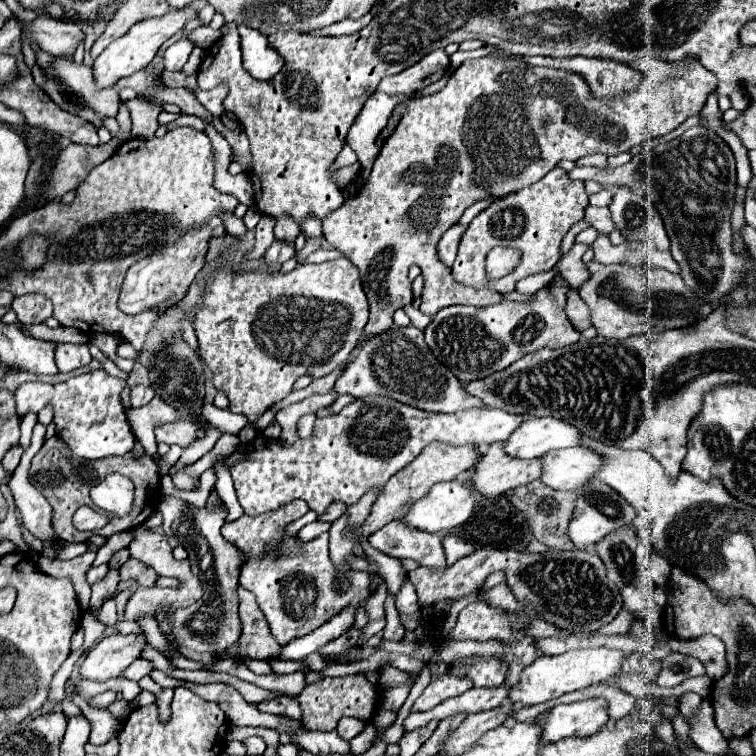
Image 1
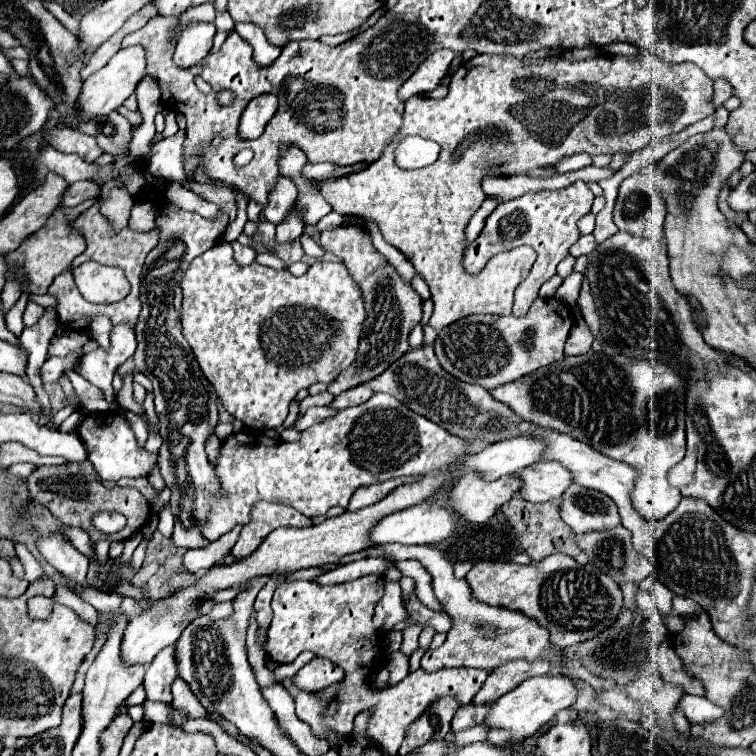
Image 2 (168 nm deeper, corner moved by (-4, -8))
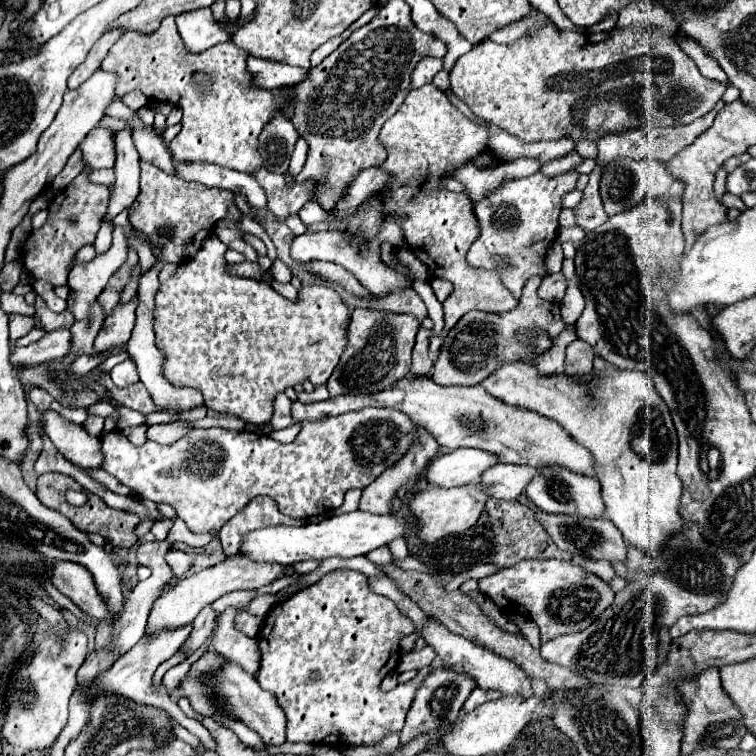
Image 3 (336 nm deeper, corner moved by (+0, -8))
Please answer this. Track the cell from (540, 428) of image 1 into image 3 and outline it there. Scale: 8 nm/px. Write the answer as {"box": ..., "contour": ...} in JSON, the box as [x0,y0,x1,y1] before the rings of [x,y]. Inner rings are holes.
{"box":[425,448,497,488],"contour":[[[459,448],[431,460],[425,472],[425,480],[443,488],[465,486],[479,480],[481,474],[497,462],[497,456],[491,456],[489,452],[477,448]]]}

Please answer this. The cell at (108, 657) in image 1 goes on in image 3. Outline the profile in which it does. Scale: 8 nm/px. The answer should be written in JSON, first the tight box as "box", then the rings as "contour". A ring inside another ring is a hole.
{"box":[147,556,285,632],"contour":[[[245,556],[225,558],[221,564],[215,564],[207,570],[201,570],[197,574],[191,574],[179,580],[179,584],[173,590],[159,596],[149,612],[147,632],[159,632],[163,628],[179,628],[179,626],[191,624],[201,608],[215,602],[223,594],[229,594],[233,590],[249,590],[249,588],[261,588],[265,584],[271,584],[273,580],[283,576],[283,570],[285,568],[279,564],[257,564]]]}

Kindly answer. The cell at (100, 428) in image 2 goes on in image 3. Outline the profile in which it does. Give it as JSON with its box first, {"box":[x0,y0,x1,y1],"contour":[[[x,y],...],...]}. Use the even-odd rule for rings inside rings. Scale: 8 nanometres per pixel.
{"box":[101,408,417,534],"contour":[[[363,408],[359,412],[347,412],[319,422],[303,422],[303,430],[291,444],[281,444],[261,432],[235,432],[225,428],[197,428],[169,446],[161,446],[153,440],[147,440],[143,446],[133,446],[117,430],[101,438],[105,454],[103,470],[113,474],[135,494],[157,504],[163,502],[173,506],[177,516],[183,518],[189,530],[195,534],[221,530],[223,524],[227,524],[257,496],[273,498],[279,512],[287,514],[289,518],[329,514],[343,504],[347,490],[367,488],[367,484],[371,484],[371,480],[375,480],[385,468],[395,464],[415,440],[417,436],[411,418],[391,408]]]}

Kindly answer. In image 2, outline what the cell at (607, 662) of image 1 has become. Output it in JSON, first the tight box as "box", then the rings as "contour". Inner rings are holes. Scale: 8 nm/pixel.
{"box":[485,672,579,744],"contour":[[[547,672],[543,676],[533,676],[523,680],[515,690],[511,690],[509,694],[501,696],[493,706],[491,712],[485,720],[485,724],[489,728],[503,728],[503,730],[511,730],[511,740],[507,740],[507,744],[515,744],[515,742],[523,742],[523,738],[533,736],[543,724],[547,724],[559,710],[569,708],[571,704],[575,704],[579,696],[579,686],[573,678],[565,676],[565,674],[557,674],[557,672]]]}

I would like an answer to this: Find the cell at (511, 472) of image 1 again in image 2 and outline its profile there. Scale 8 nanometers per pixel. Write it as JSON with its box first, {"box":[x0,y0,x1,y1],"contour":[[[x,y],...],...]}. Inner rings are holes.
{"box":[449,472,523,524],"contour":[[[475,472],[465,474],[455,488],[451,490],[449,498],[455,502],[455,512],[461,518],[485,524],[511,496],[515,496],[523,488],[523,480],[519,476],[501,476],[499,480],[483,480],[475,476]]]}

